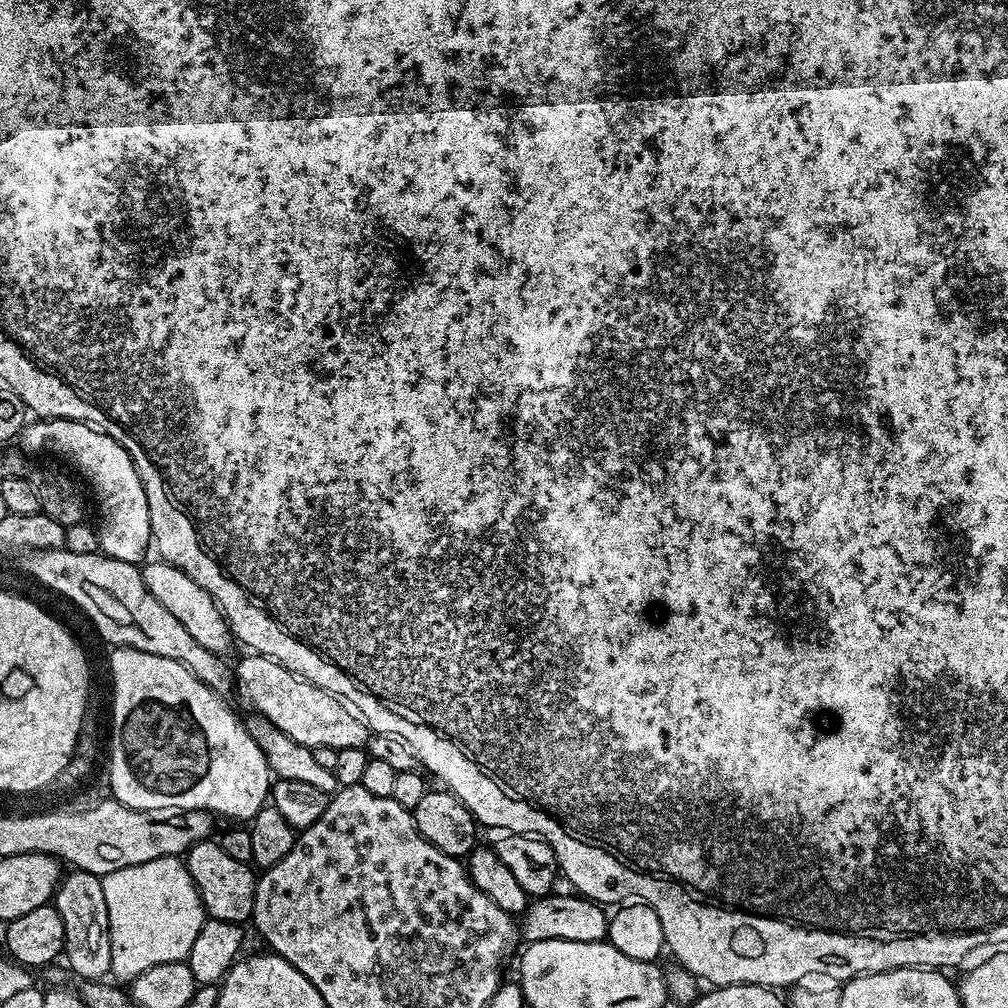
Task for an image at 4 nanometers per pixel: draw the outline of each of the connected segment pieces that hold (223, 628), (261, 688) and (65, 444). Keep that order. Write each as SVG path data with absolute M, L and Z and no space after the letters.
M167 562L159 563L145 563L142 568L144 584L150 594L154 594L154 598L158 598L158 602L162 602L162 606L166 606L166 610L170 610L170 614L174 614L174 618L178 618L186 630L190 630L190 638L195 638L198 646L206 646L206 650L217 654L227 653L227 648L234 644L234 637L228 621L212 600L211 594L202 590L202 586L198 586L198 582L191 580L181 568L175 568Z
M248 654L248 657L245 658L244 661L241 662L240 665L235 665L234 668L234 684L235 687L240 687L240 692L245 696L246 699L249 700L250 703L256 707L256 712L263 718L267 723L273 724L278 730L282 732L282 734L286 734L290 738L294 740L294 742L298 742L302 746L306 746L307 748L313 749L318 746L330 746L334 749L342 749L342 748L364 748L367 745L368 738L370 735L370 729L367 724L364 722L364 717L357 714L345 701L341 700L340 697L334 695L333 692L327 692L326 690L322 690L318 686L314 686L308 680L301 680L299 676L296 675L295 672L291 672L289 668L283 668L277 660L269 660L268 657L262 656L259 654Z
M53 420L29 423L22 433L23 447L29 453L48 447L56 456L69 460L84 475L83 483L92 487L100 507L100 552L105 556L139 565L153 543L150 506L138 470L126 450L114 438L81 420Z

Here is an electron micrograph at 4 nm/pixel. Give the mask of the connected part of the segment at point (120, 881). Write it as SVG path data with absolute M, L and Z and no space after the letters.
M163 856L138 866L114 870L102 877L102 894L106 894L106 910L110 918L111 975L117 976L117 981L131 982L159 964L187 961L188 951L194 946L194 938L198 938L206 913L188 873L188 865L180 856Z

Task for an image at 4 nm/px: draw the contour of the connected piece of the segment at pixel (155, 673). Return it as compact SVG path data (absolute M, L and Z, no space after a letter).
M122 648L111 649L112 657L108 664L112 667L112 757L108 760L108 780L112 783L111 795L120 804L130 806L134 810L143 812L166 812L169 810L183 810L186 812L211 812L213 817L229 816L232 822L248 822L258 814L260 808L265 807L268 796L268 780L270 773L264 751L254 742L251 731L232 713L230 705L224 701L225 697L202 683L189 668L178 663L177 660L167 660L154 654L146 654L142 650Z

